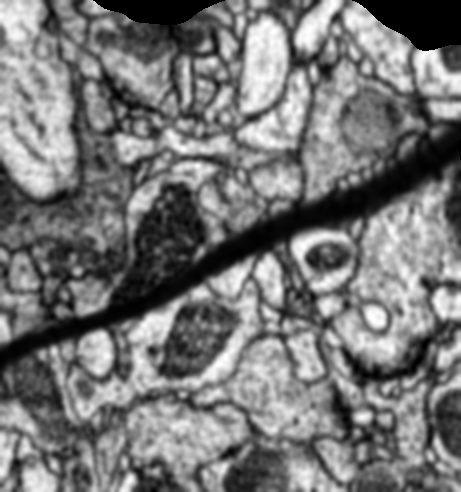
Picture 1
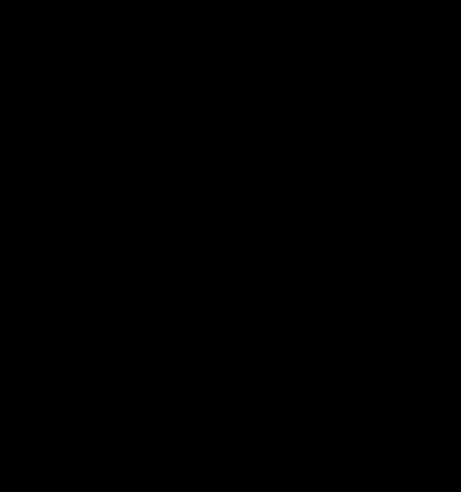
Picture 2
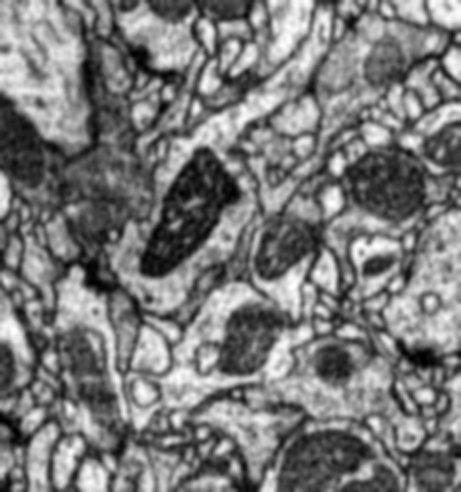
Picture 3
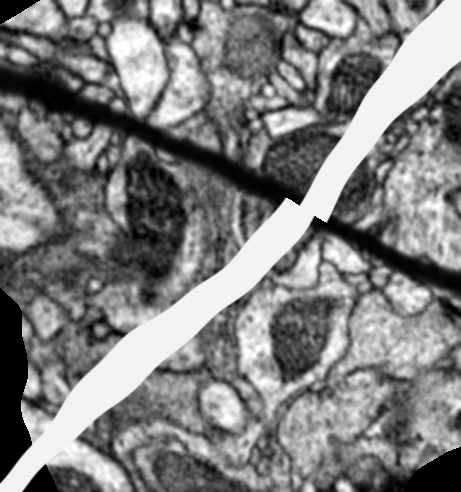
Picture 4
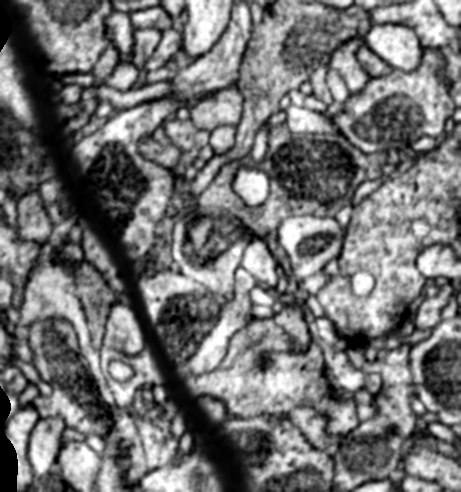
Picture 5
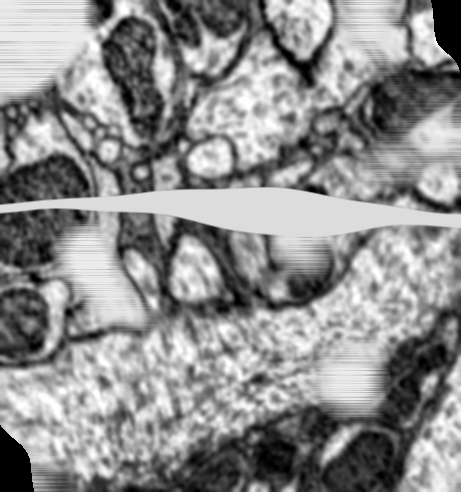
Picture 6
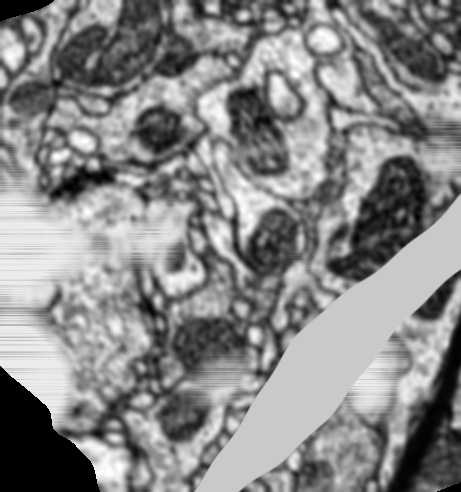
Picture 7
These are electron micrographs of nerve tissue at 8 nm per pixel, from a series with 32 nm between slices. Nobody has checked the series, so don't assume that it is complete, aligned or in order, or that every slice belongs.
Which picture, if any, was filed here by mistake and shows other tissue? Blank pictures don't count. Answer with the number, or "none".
6

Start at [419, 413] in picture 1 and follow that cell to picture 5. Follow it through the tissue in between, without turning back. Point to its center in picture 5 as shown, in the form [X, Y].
[370, 453]

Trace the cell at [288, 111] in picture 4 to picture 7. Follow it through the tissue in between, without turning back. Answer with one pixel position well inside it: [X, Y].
[247, 382]

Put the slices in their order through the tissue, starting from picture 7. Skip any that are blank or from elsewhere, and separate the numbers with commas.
7, 3, 5, 1, 4

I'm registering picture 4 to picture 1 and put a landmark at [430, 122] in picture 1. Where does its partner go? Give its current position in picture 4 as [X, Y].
[297, 8]

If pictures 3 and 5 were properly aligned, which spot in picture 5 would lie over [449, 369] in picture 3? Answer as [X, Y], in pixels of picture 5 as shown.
[381, 350]

